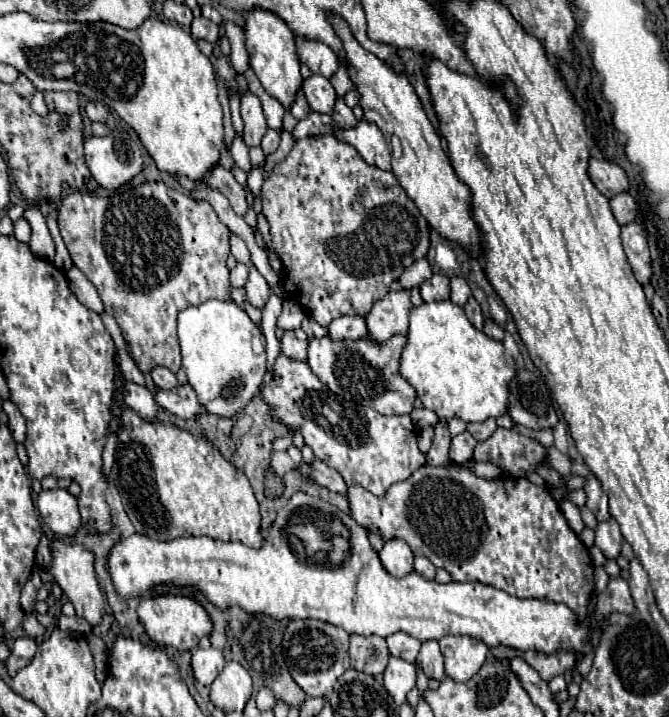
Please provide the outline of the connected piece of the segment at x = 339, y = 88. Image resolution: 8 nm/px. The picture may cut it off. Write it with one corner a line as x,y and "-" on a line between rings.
340,67
340,69
330,77
330,83
332,83
332,87
336,89
338,97
344,97
346,91
352,89
352,81
348,79
348,73
344,71
344,67

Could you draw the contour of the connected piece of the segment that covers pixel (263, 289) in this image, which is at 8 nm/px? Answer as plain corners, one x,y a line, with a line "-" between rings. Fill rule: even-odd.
250,265
250,275
248,275
248,283
244,285
246,289
246,297
254,307
262,307
266,303
266,299
270,297
270,287
266,283
266,279
258,273
258,269
254,265

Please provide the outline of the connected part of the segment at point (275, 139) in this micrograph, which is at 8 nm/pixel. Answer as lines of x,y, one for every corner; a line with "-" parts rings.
268,129
266,135
262,137
260,147
262,147
264,155
268,157
268,155
272,155
272,153
278,149
278,143
280,143
280,131
272,131
272,129

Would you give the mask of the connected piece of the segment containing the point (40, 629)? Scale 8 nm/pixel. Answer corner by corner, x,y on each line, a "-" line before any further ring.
26,615
24,617
24,631
28,637
32,639
42,639
46,635
46,627
38,623
38,619
34,615

